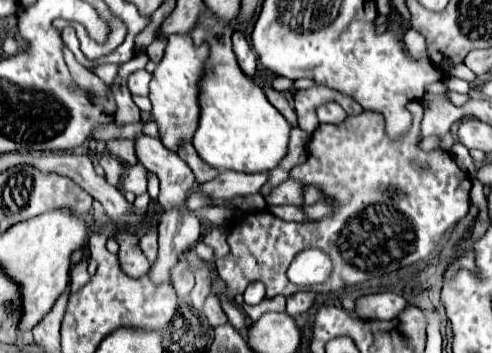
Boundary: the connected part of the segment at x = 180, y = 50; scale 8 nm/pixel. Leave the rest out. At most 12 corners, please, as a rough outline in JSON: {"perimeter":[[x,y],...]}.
{"perimeter":[[172,35],[148,99],[172,153],[198,127],[208,45]]}

